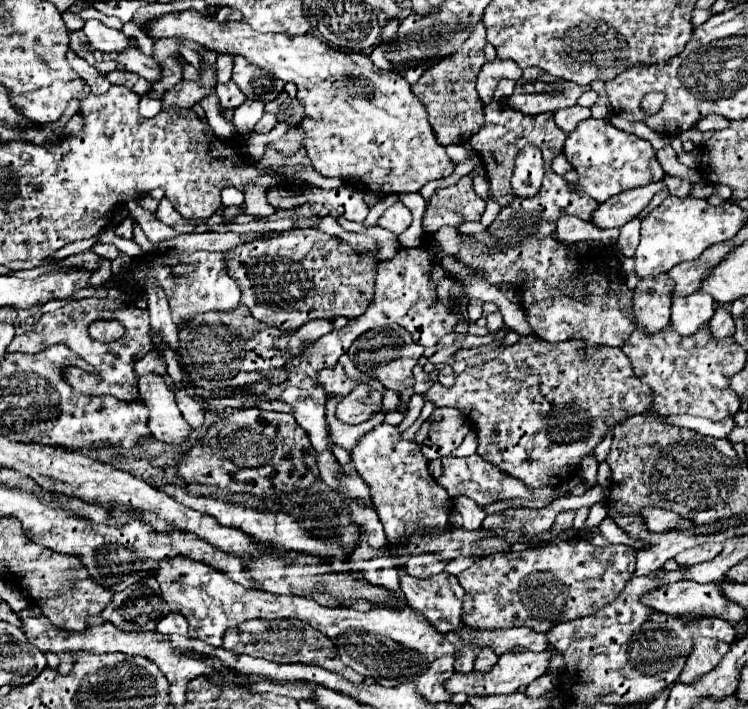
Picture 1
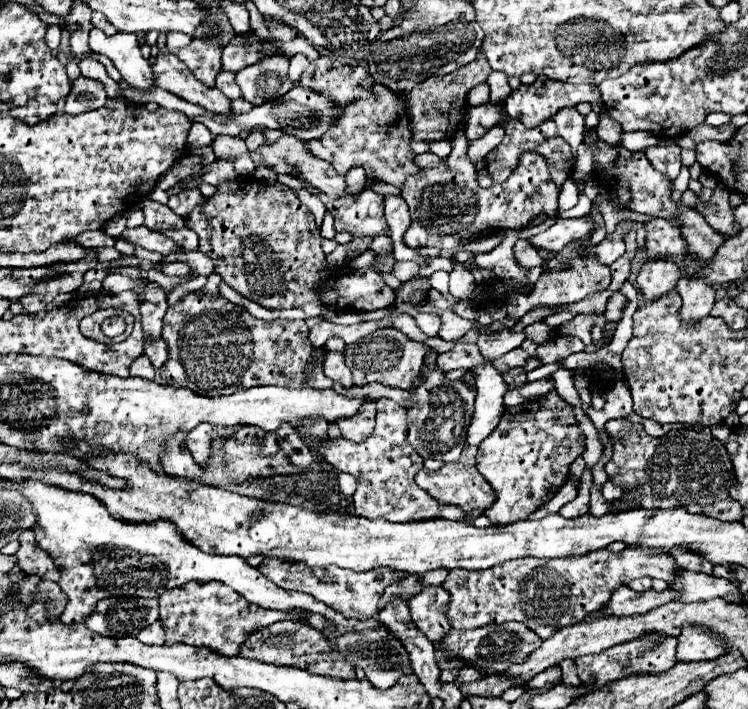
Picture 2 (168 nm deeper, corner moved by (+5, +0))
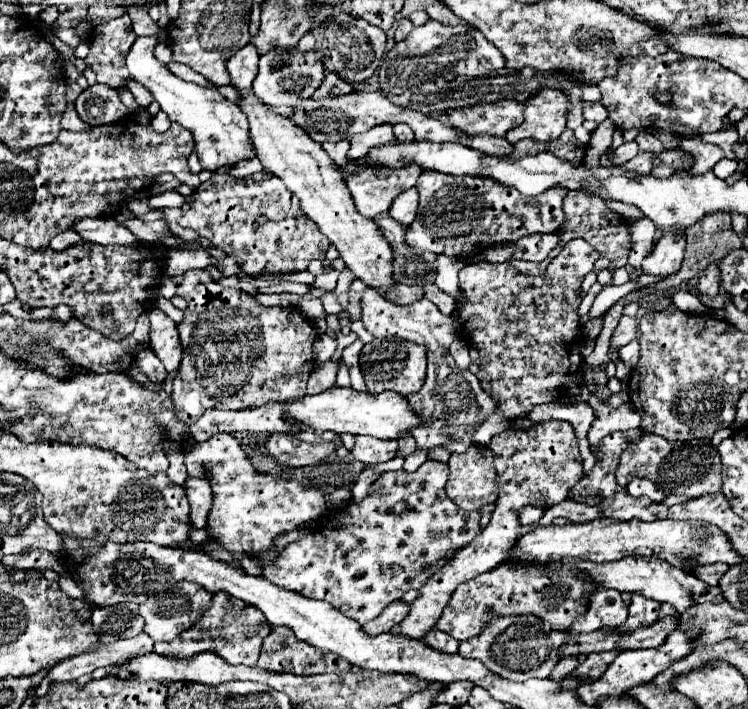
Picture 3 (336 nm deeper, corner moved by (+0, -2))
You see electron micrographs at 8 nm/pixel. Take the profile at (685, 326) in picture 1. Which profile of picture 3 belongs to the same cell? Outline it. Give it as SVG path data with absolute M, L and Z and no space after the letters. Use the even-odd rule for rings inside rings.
M714 261L712 265L708 265L708 269L704 271L702 279L698 279L698 289L708 295L708 297L716 297L718 289L720 289L720 269L718 269L718 261Z

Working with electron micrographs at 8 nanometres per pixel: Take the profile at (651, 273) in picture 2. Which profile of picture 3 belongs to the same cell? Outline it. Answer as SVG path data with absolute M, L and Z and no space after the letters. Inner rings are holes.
M666 231L656 247L652 249L650 257L644 259L642 267L648 275L660 275L670 277L680 269L680 263L684 259L686 249L686 233L684 231Z

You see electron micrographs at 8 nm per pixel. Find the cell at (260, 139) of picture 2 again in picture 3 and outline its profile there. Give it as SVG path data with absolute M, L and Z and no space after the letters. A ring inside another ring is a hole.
M256 155L249 160L239 161L234 169L231 169L233 178L246 178L263 170L263 166Z

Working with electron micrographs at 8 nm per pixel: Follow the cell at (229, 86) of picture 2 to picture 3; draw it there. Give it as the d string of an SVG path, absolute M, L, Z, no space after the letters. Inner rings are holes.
M248 43L246 47L242 47L238 53L234 53L228 61L228 73L230 73L230 81L232 87L242 91L242 89L250 89L256 73L258 73L258 49Z

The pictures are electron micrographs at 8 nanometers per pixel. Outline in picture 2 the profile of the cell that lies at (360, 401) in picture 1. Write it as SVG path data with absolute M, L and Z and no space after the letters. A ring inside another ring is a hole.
M369 401L359 409L357 415L337 419L341 435L349 441L355 441L355 443L365 439L375 427L375 405L377 405L375 401Z

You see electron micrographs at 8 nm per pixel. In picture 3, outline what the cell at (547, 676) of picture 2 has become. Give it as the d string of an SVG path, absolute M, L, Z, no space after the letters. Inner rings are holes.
M562 657L560 661L558 661L558 665L554 667L554 671L552 671L552 679L556 679L556 681L562 681L564 677L568 677L574 669L578 667L578 657Z

